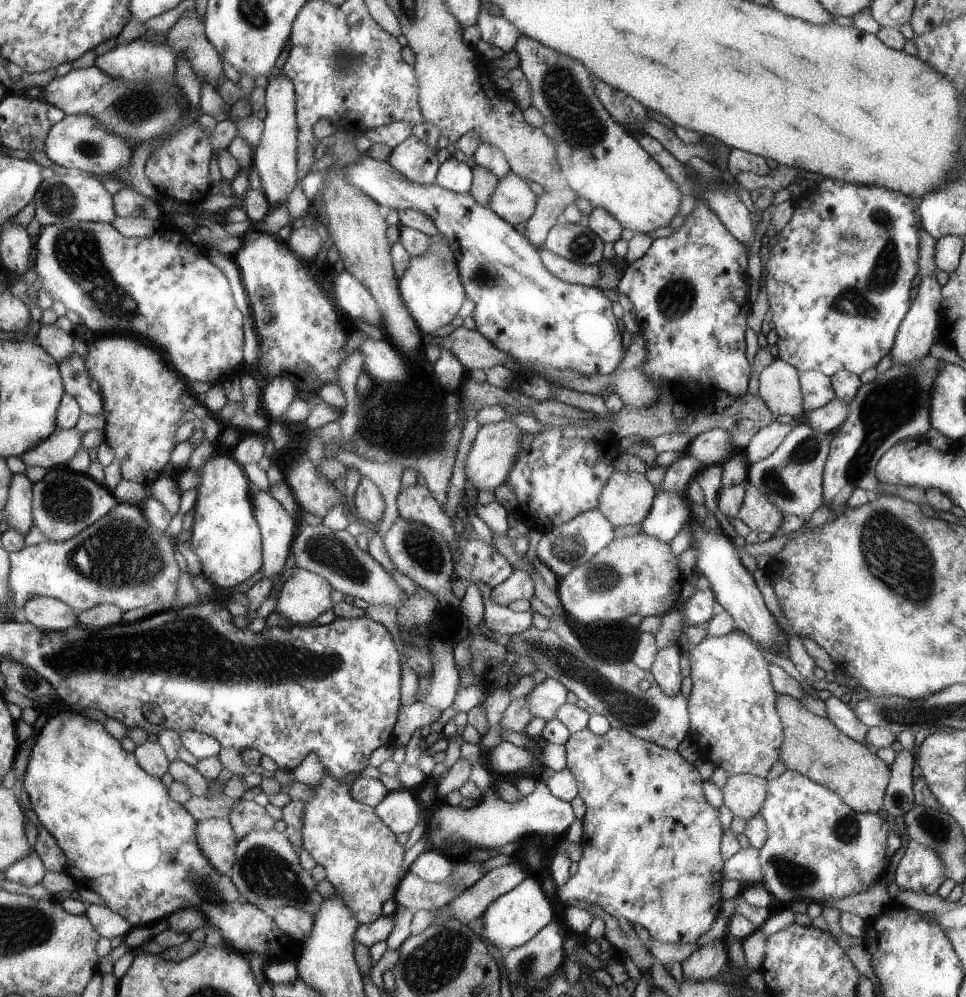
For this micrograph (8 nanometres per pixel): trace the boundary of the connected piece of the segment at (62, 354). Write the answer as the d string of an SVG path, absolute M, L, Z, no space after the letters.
M55 323L42 325L39 332L35 334L35 343L46 349L58 364L61 360L68 358L75 352L73 332L64 331Z

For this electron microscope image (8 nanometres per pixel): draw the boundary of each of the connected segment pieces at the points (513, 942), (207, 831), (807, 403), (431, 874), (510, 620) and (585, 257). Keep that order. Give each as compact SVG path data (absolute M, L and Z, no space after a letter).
M530 873L517 888L513 888L510 892L497 898L484 911L481 938L488 940L496 948L505 952L528 943L544 927L548 927L552 920L554 920L552 904L548 902L546 894L542 892L538 879Z
M204 819L196 823L196 842L214 870L229 875L235 865L237 840L229 819Z
M804 371L801 373L800 384L803 394L803 412L820 408L835 397L831 377L821 372Z
M425 850L412 862L409 872L429 883L443 881L451 877L453 862L453 859L440 851Z
M476 585L480 589L485 606L483 622L494 634L500 634L503 638L510 637L533 626L533 616L530 611L517 613L510 607L497 605L492 602L490 586Z
M558 222L550 229L543 247L581 265L598 265L604 244L589 226Z

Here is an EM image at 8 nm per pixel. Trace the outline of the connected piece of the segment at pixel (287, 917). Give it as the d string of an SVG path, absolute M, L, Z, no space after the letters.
M298 907L275 908L272 912L273 919L278 928L294 941L301 942L304 946L307 938L313 931L313 918L309 912Z

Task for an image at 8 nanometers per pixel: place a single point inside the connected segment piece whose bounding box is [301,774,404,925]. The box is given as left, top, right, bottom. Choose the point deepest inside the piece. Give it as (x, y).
(360, 854)

